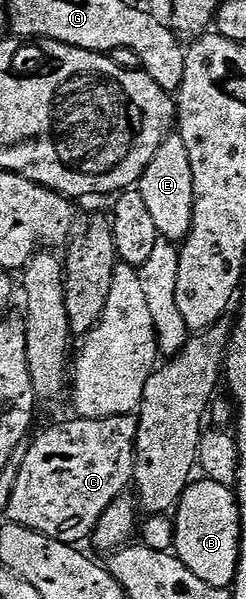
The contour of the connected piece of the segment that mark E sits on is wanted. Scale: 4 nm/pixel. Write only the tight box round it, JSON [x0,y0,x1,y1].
[136,133,194,244]

